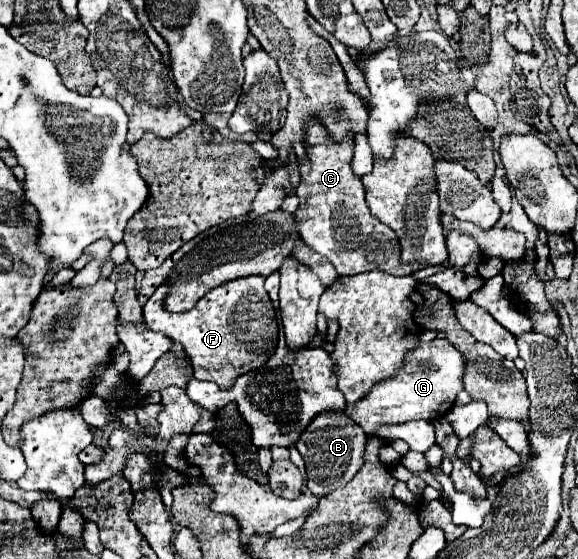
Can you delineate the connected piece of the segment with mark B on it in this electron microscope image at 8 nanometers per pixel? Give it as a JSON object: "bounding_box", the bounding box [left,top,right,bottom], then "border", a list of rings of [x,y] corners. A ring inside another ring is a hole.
{"bounding_box":[294,418,368,498],"border":[[[316,418],[310,422],[310,426],[302,432],[300,440],[294,446],[298,448],[298,452],[304,458],[308,488],[316,498],[322,498],[324,494],[330,494],[332,490],[350,482],[350,478],[362,466],[366,440],[368,440],[368,436],[354,422],[348,422],[344,426],[330,424],[330,426],[324,426],[324,428],[316,428]]]}

